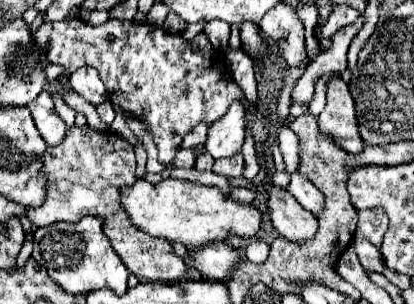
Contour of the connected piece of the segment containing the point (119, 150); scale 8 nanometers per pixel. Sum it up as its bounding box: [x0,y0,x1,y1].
[26,125,188,281]

